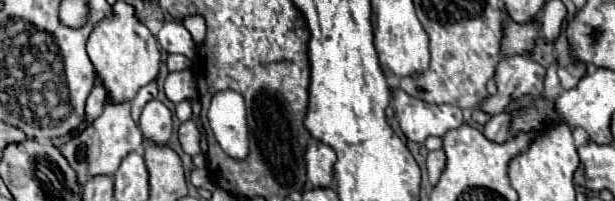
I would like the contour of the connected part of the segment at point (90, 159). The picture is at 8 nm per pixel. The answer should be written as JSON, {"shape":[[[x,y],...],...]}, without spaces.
{"shape":[[[107,95],[103,103],[103,113],[81,135],[73,137],[69,143],[61,147],[61,153],[69,159],[69,163],[73,163],[73,169],[77,171],[77,179],[81,179],[81,183],[91,179],[93,175],[113,175],[127,153],[139,151],[139,147],[143,147],[143,141],[141,141],[143,135],[133,123],[129,109],[131,109],[129,101],[115,103]]]}

